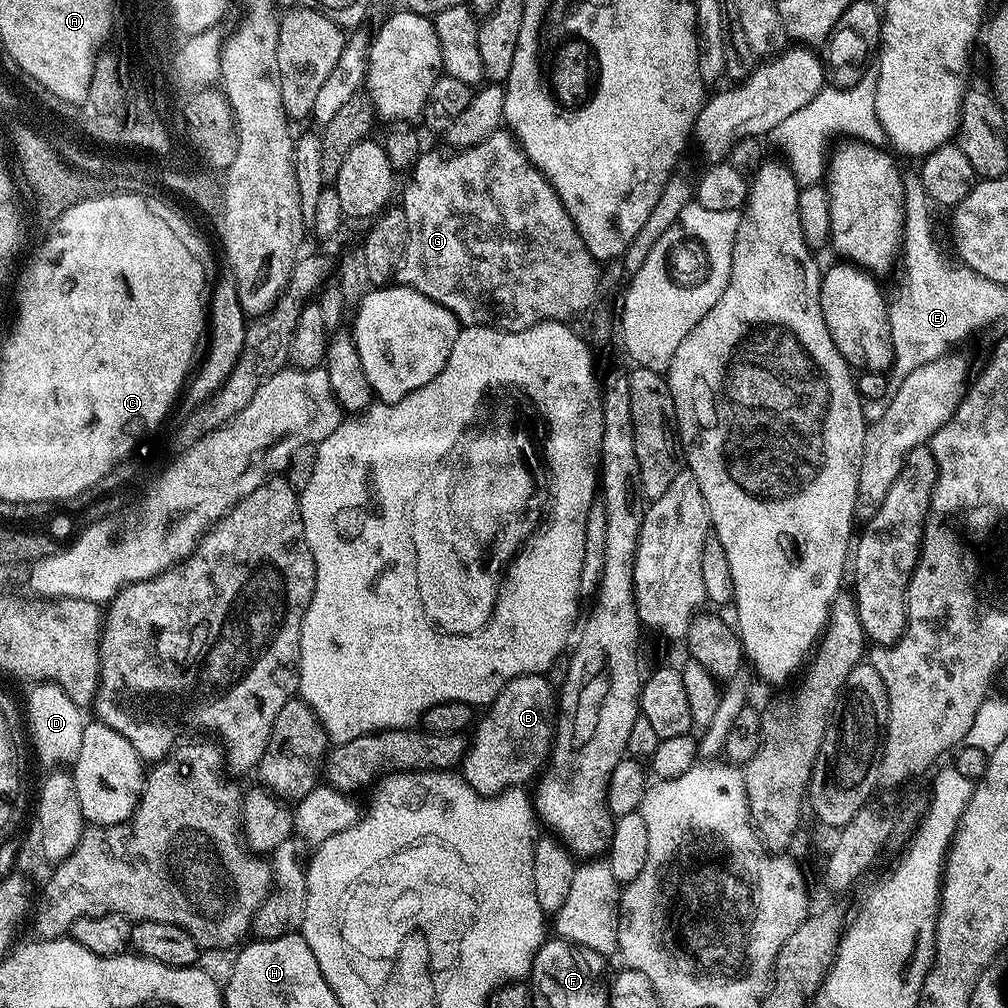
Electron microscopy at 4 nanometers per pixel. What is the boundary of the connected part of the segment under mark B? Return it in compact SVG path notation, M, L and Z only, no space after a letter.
M547 675L519 676L492 699L487 705L484 717L479 717L475 725L476 740L471 741L468 755L462 765L463 783L469 784L478 794L498 796L513 786L524 786L524 783L535 777L547 765L552 754L552 741L556 735L556 718L558 715L558 692L548 681Z

